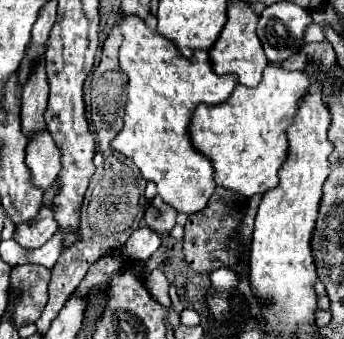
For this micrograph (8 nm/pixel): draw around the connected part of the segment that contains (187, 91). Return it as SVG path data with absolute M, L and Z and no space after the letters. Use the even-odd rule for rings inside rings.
M125 16L121 24L121 34L123 34L123 44L119 50L119 66L127 74L129 82L129 92L127 92L127 106L125 106L125 116L123 116L123 128L113 140L113 148L121 152L123 156L129 156L133 164L141 170L141 176L147 182L157 184L157 192L163 198L163 202L169 202L177 212L183 214L195 214L207 206L207 200L211 198L215 190L213 182L213 168L211 160L199 154L189 140L189 120L193 110L199 104L221 104L225 102L231 92L237 86L237 78L233 76L217 76L211 70L211 62L207 52L195 50L191 58L183 58L175 44L167 38L163 38L159 32L149 30L147 24L137 18L137 16Z

